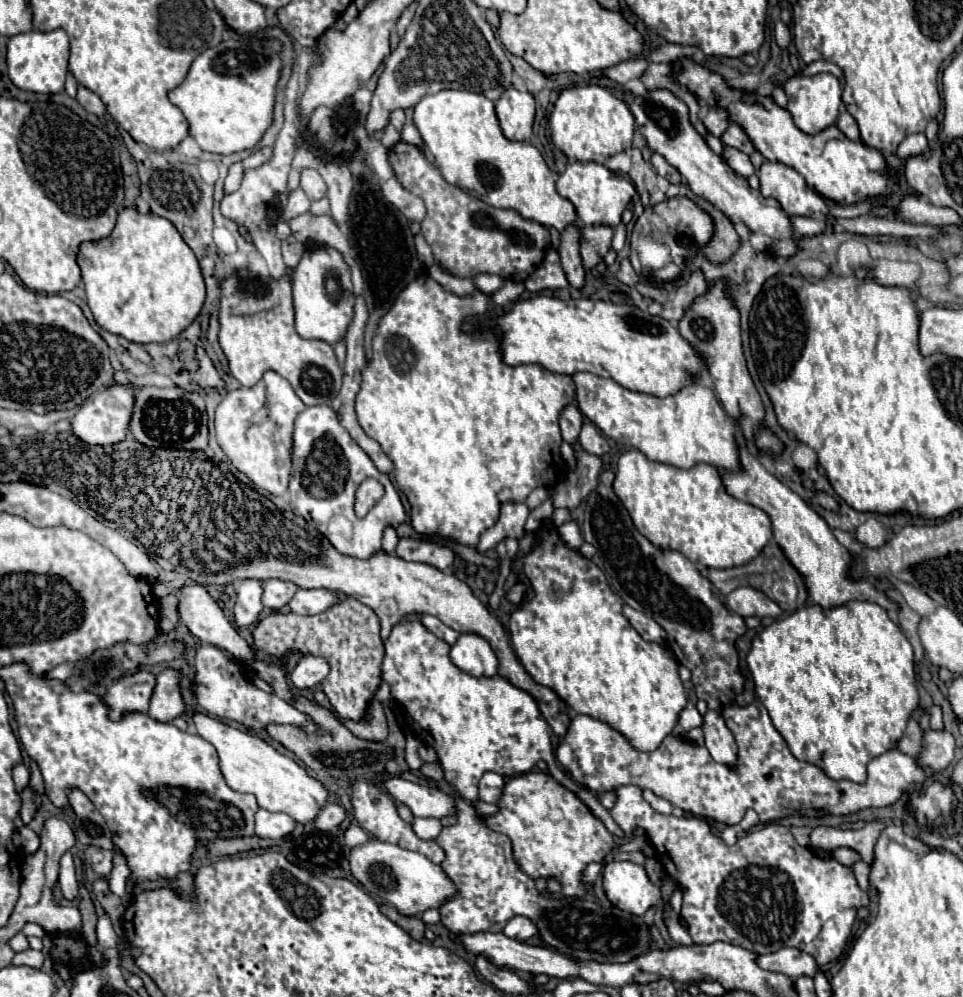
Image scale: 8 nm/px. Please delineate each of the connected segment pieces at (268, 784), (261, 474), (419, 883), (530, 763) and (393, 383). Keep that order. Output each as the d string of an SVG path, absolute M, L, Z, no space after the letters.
M194 712L192 722L196 726L198 736L208 740L218 750L220 772L232 790L254 794L260 808L268 812L284 812L300 824L312 822L316 818L316 814L328 800L328 790L322 782L310 778L300 764L280 754L278 750L274 750L270 744L266 744L258 736L232 728L208 714Z
M266 372L254 388L228 392L218 404L214 416L216 440L230 462L258 488L264 488L274 496L282 496L288 490L292 470L294 420L304 408L304 402L296 396L286 378L276 372Z
M370 838L366 844L350 850L350 872L370 892L396 906L404 916L422 914L428 908L440 908L442 902L456 894L452 880L444 874L438 864L432 864L426 856L404 850L390 842Z
M408 616L398 622L390 636L384 640L386 656L382 662L382 678L390 684L390 692L394 702L398 702L404 720L412 734L436 750L438 760L442 764L446 782L454 786L462 800L468 804L478 802L478 780L484 772L496 772L500 776L518 776L530 772L538 760L544 760L548 766L554 764L554 750L550 742L550 728L546 720L538 712L538 704L534 698L514 688L508 680L500 676L492 678L474 678L460 668L456 668L450 660L450 646L430 634L416 616Z
M422 274L420 278L416 278L414 282L410 282L400 296L396 298L394 306L388 310L388 314L380 320L378 324L378 332L374 336L372 348L374 348L374 358L372 362L366 366L366 370L362 372L362 388L356 396L356 416L358 422L362 426L362 430L374 438L384 454L394 462L394 478L398 488L404 492L404 496L410 502L410 524L418 534L436 534L440 538L452 540L452 542L460 542L466 546L476 546L480 540L480 534L488 528L492 528L500 516L500 506L502 502L524 502L528 498L528 494L542 486L542 488L554 488L564 476L566 476L566 464L560 456L560 444L562 444L562 436L560 436L560 426L558 426L558 418L564 406L574 402L576 396L576 388L572 382L572 400L570 400L570 376L564 374L554 374L544 370L538 364L520 364L520 366L506 366L502 362L500 356L500 346L498 346L498 336L492 330L482 330L478 334L466 334L462 332L462 322L468 316L484 316L484 314L492 314L498 308L492 306L488 302L488 296L484 292L476 292L470 298L462 298L462 296L454 296L452 292L446 292L440 284L436 284L432 278L426 278L426 274Z

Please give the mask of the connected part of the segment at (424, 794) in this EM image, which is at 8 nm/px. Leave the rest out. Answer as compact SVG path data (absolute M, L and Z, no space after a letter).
M388 774L378 776L384 780L384 788L388 794L406 804L414 816L422 818L446 818L456 814L456 802L450 794L438 790L436 786L420 786L414 782L408 782L404 778L392 778Z

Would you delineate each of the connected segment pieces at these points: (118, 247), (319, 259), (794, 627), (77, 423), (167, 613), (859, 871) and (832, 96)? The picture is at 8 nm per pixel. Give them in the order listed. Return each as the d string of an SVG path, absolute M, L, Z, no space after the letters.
M124 208L118 212L116 226L108 238L82 242L76 260L82 270L86 302L96 322L108 332L124 336L136 344L170 342L186 326L192 324L206 298L204 278L198 260L180 236L180 232L174 228L174 224L162 216L140 214L136 208Z
M320 246L304 252L294 272L292 296L296 310L296 332L302 338L324 340L334 346L346 336L346 328L354 316L354 292L350 282L350 268L336 250Z
M852 600L834 610L800 608L788 618L780 618L752 640L746 656L754 678L756 696L766 706L774 728L786 740L790 752L804 762L818 766L832 780L866 782L866 764L896 748L910 716L918 710L918 688L914 674L912 646L902 630L888 618L888 612L864 600Z
M134 382L128 384L108 384L106 388L94 392L94 396L90 396L78 410L78 414L72 420L72 432L84 440L86 444L116 444L122 442L130 430L130 412L134 408L134 400L138 394L138 386Z
M168 594L160 600L160 632L170 634L180 622L178 614L178 598L176 594Z
M856 862L856 864L852 866L852 870L854 870L854 876L856 876L856 880L858 880L860 888L862 888L862 890L866 890L866 892L870 892L872 896L876 896L878 892L876 892L876 890L872 890L870 880L868 880L868 876L870 876L870 864L866 864L866 862Z
M816 74L816 76L794 76L786 82L786 96L788 96L788 112L794 118L794 124L806 134L818 134L828 126L834 126L840 114L842 104L842 86L840 80L832 74Z

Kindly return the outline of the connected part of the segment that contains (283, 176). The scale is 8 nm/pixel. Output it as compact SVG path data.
M288 98L288 104L286 104L286 122L284 122L284 128L274 144L274 156L270 162L266 162L264 166L260 168L254 168L254 170L248 170L244 174L244 180L242 180L242 186L232 192L232 194L226 194L224 200L222 200L222 214L226 218L232 218L236 224L244 224L248 230L250 230L250 236L252 236L252 242L254 246L260 250L260 254L264 256L266 264L268 264L268 270L270 270L270 276L274 276L276 280L280 280L286 272L288 272L288 266L284 264L282 260L282 252L280 252L280 240L276 236L276 228L274 224L270 222L270 214L274 212L274 206L276 206L276 196L280 192L286 190L286 182L288 182L288 172L290 172L290 162L296 154L296 98Z

